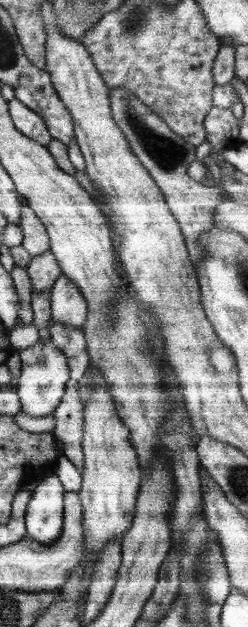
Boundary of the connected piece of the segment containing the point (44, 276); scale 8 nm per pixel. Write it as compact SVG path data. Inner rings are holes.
M51 249L37 257L31 257L26 272L32 283L32 291L35 293L49 291L53 287L53 283L57 281L57 277L62 275L61 267L59 267L55 255L51 253Z

